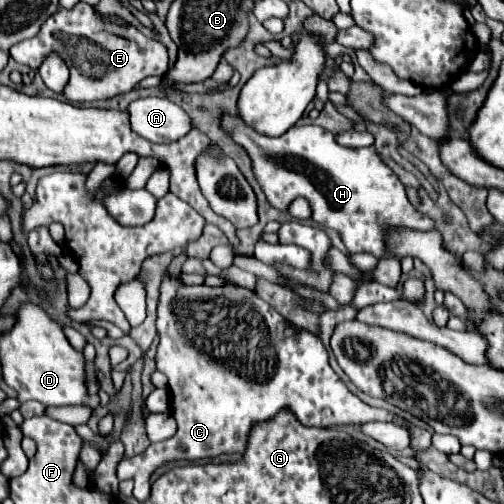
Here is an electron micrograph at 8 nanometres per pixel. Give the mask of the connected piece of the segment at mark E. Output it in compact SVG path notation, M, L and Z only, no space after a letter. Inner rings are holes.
M78 2L72 10L60 8L42 24L42 30L34 38L18 42L18 46L10 50L10 56L28 68L38 68L42 58L52 50L60 52L70 68L70 82L62 92L68 102L114 98L130 92L146 76L162 76L168 66L168 52L162 42L146 38L134 26L102 22L100 14L96 14L94 8L84 2Z

